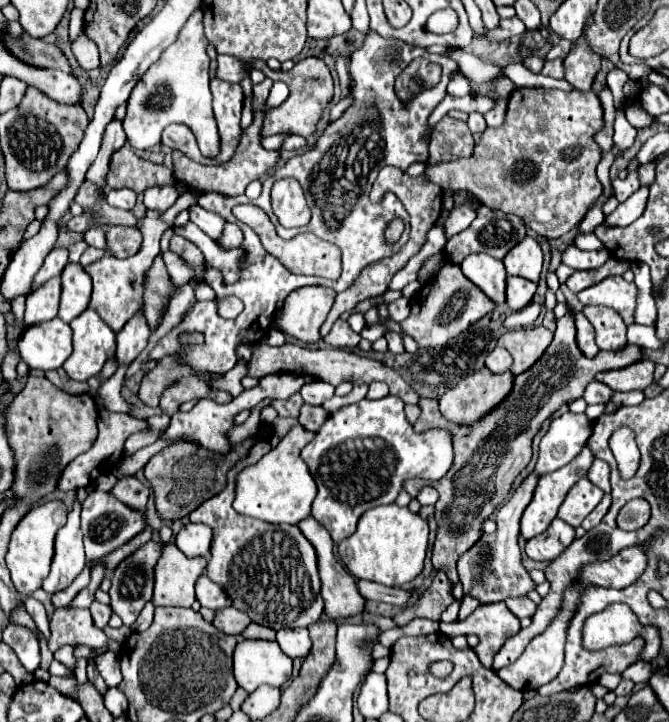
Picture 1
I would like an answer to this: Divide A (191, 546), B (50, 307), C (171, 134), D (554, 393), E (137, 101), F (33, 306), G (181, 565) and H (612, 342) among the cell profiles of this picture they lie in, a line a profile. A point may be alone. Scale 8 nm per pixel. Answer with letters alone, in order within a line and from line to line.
A
B F
C
D
E
G
H

